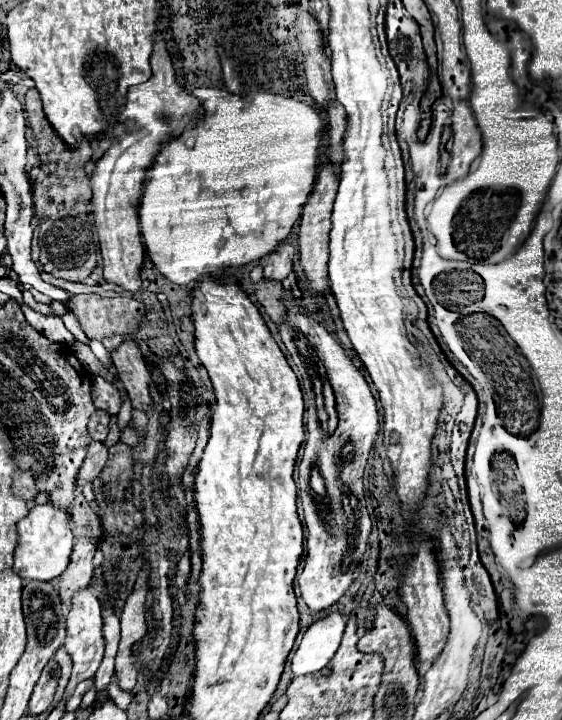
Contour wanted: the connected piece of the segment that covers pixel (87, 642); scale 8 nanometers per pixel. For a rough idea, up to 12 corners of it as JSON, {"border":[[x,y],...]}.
{"border":[[91,588],[73,596],[65,648],[73,658],[67,696],[93,678],[105,640]]}

